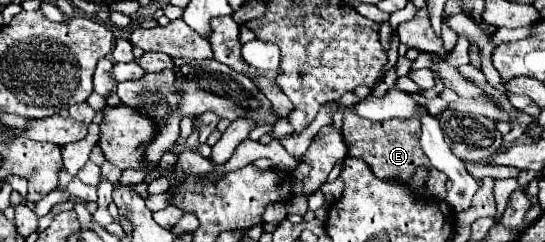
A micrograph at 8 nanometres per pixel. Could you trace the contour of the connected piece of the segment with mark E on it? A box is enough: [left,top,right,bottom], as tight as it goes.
[343,112,447,200]

